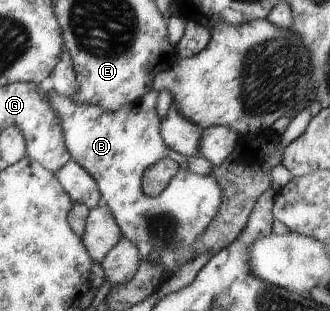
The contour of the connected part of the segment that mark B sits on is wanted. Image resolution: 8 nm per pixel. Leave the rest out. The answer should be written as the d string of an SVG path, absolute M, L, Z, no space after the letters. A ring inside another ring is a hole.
M153 89L137 103L123 106L116 112L104 110L96 105L75 103L70 96L62 96L55 90L44 92L44 94L62 121L66 147L73 160L81 165L87 173L90 173L97 182L100 191L100 205L107 204L111 208L121 227L122 235L134 241L141 258L157 266L164 266L171 272L181 269L185 263L192 262L196 258L194 246L218 215L222 205L223 191L221 183L215 175L210 173L204 176L191 171L189 163L187 163L188 157L169 147L163 139L162 120L155 109L158 92ZM163 158L176 161L179 169L165 190L158 196L148 196L142 190L142 179L145 177L147 169Z

